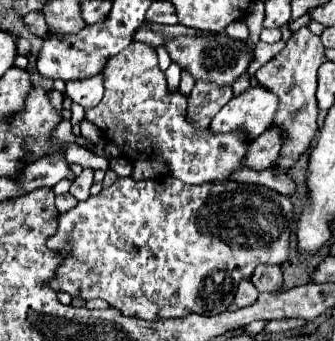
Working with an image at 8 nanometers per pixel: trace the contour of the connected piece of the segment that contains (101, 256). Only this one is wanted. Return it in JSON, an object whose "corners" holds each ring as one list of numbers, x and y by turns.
{"corners":[[159,176,151,180,133,180,133,178,117,178,115,184,103,188,101,194,89,196,85,202,79,202,75,208,57,214,57,232,49,238,49,250,61,254,63,262,55,270,49,286,55,292,67,292,73,298,91,300,103,298,111,308,117,308,125,316,135,316,141,320,163,320,163,318,185,318,189,314,221,314,229,308,235,298,237,284,245,278,251,278,253,270,259,264,281,264,285,262,291,248,291,226,293,226,293,204,287,196,269,190,259,184,239,184,239,182,217,182,217,184,201,184,201,186,185,186,185,182,177,182,177,178]]}

